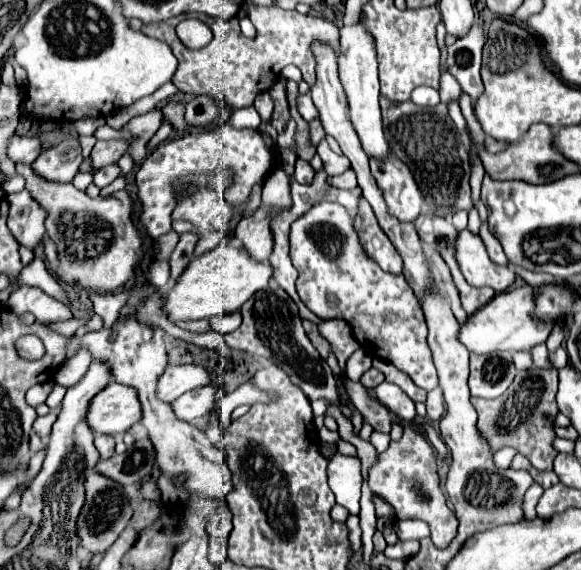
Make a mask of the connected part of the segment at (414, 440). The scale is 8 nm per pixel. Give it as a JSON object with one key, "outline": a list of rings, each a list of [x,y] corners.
{"outline":[[[410,426],[405,427],[402,438],[398,442],[392,442],[390,448],[382,452],[378,458],[380,458],[378,464],[370,470],[368,478],[370,490],[382,496],[394,508],[396,520],[410,520],[410,518],[424,520],[430,526],[430,538],[434,546],[446,548],[456,536],[458,520],[454,510],[446,506],[446,498],[440,490],[436,456],[428,440]]]}

